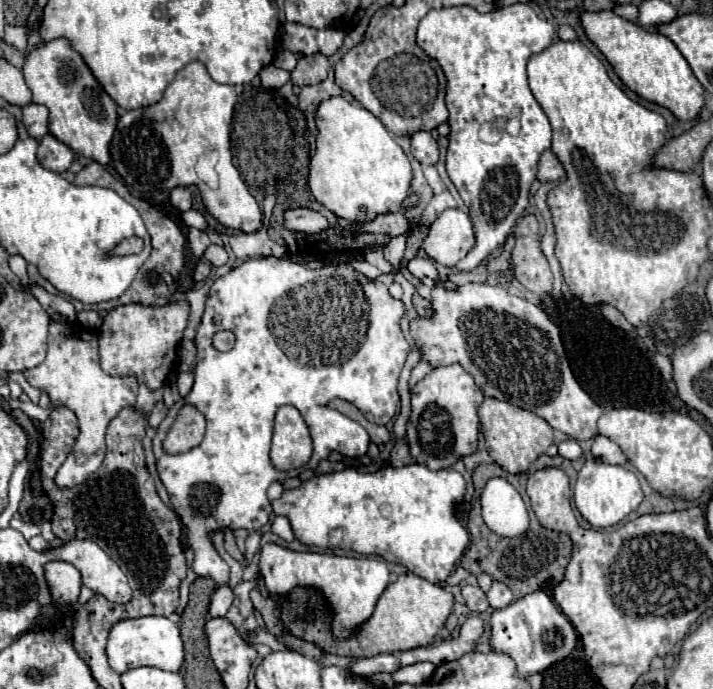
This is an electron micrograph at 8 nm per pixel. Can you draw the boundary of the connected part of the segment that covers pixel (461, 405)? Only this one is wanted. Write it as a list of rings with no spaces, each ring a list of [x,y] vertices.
[[[461,364],[433,368],[423,380],[419,380],[411,390],[411,416],[407,422],[407,444],[415,462],[425,464],[431,470],[443,470],[451,468],[463,456],[477,452],[477,408],[483,398],[481,388]]]

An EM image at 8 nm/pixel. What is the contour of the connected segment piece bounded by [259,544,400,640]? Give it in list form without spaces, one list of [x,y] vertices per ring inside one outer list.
[[[265,544],[261,548],[261,554],[259,554],[259,574],[265,582],[265,588],[267,592],[271,594],[277,594],[277,596],[287,596],[293,588],[297,586],[309,586],[309,588],[317,588],[325,600],[327,600],[327,606],[331,610],[331,616],[329,616],[329,626],[331,626],[331,634],[335,640],[343,640],[343,638],[351,638],[359,632],[359,628],[371,618],[373,610],[375,610],[375,604],[379,600],[379,596],[383,594],[383,590],[387,588],[387,584],[390,583],[391,576],[400,575],[395,574],[389,570],[387,566],[387,560],[383,560],[381,557],[349,557],[349,556],[333,556],[333,554],[317,554],[317,552],[293,552],[293,550],[287,550],[287,548],[281,548],[277,544]]]

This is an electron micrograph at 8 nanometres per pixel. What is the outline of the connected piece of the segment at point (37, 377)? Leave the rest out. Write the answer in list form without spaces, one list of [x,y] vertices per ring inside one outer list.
[[[51,322],[47,358],[39,366],[25,370],[25,378],[29,380],[31,386],[45,390],[53,406],[67,406],[69,410],[75,412],[81,434],[73,446],[71,456],[67,456],[59,472],[61,480],[65,478],[65,488],[83,484],[103,464],[105,430],[109,422],[119,414],[121,408],[135,404],[139,390],[137,378],[105,374],[99,364],[97,334],[83,330],[79,324],[67,324],[67,322]]]

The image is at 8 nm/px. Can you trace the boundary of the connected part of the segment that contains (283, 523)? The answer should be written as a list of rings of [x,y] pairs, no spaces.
[[[275,516],[273,522],[271,522],[271,532],[277,534],[279,538],[283,538],[285,542],[291,542],[293,540],[293,530],[291,530],[291,524],[285,516]]]

